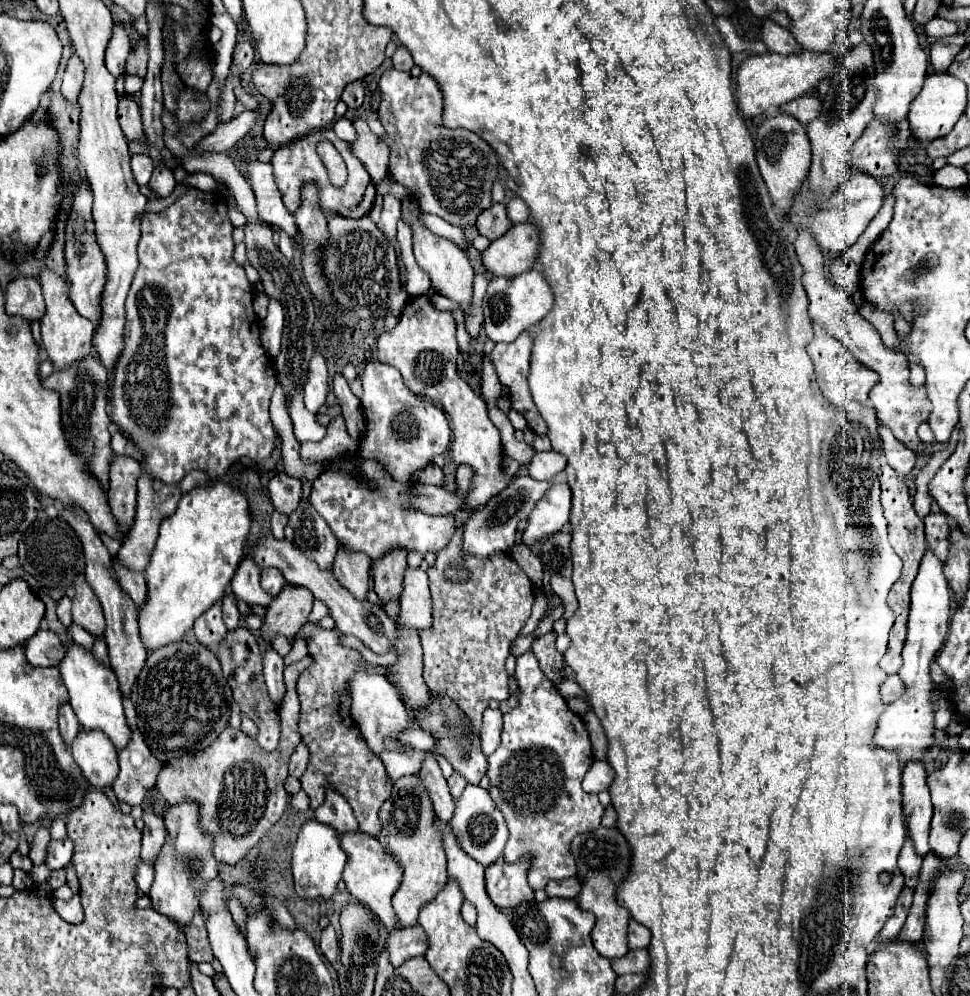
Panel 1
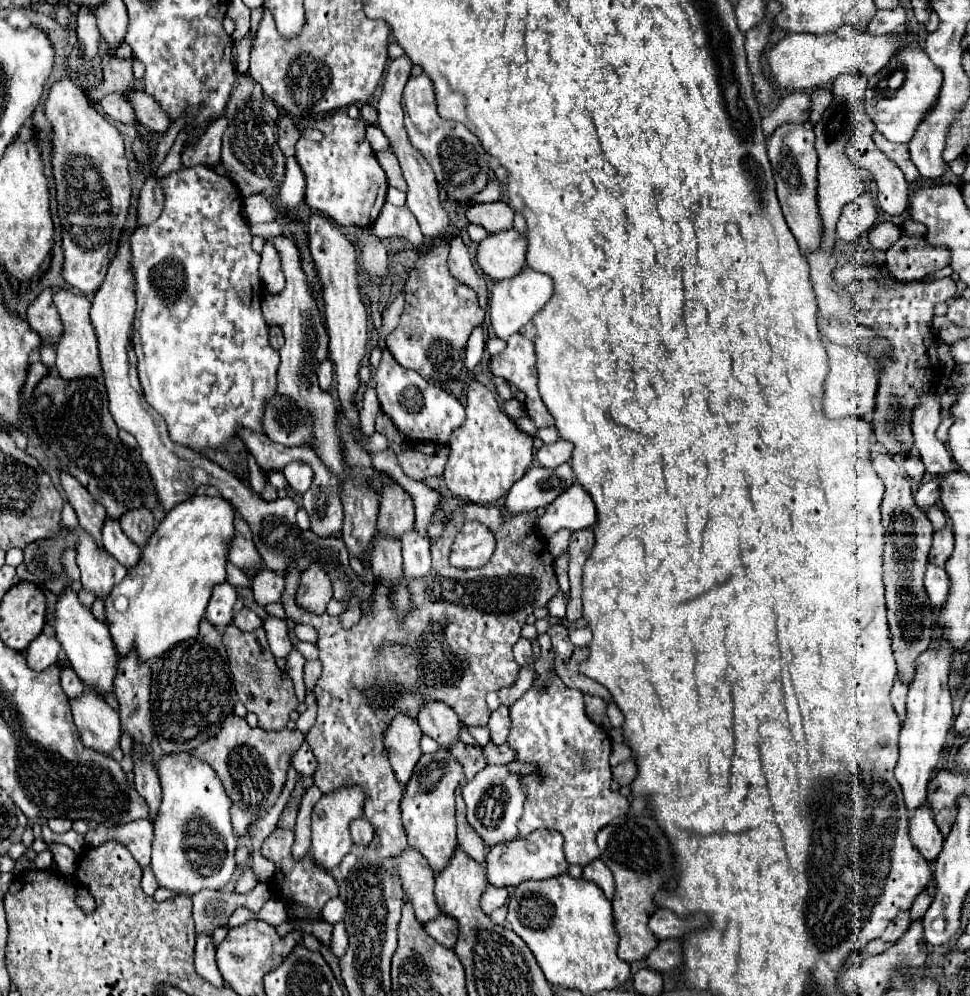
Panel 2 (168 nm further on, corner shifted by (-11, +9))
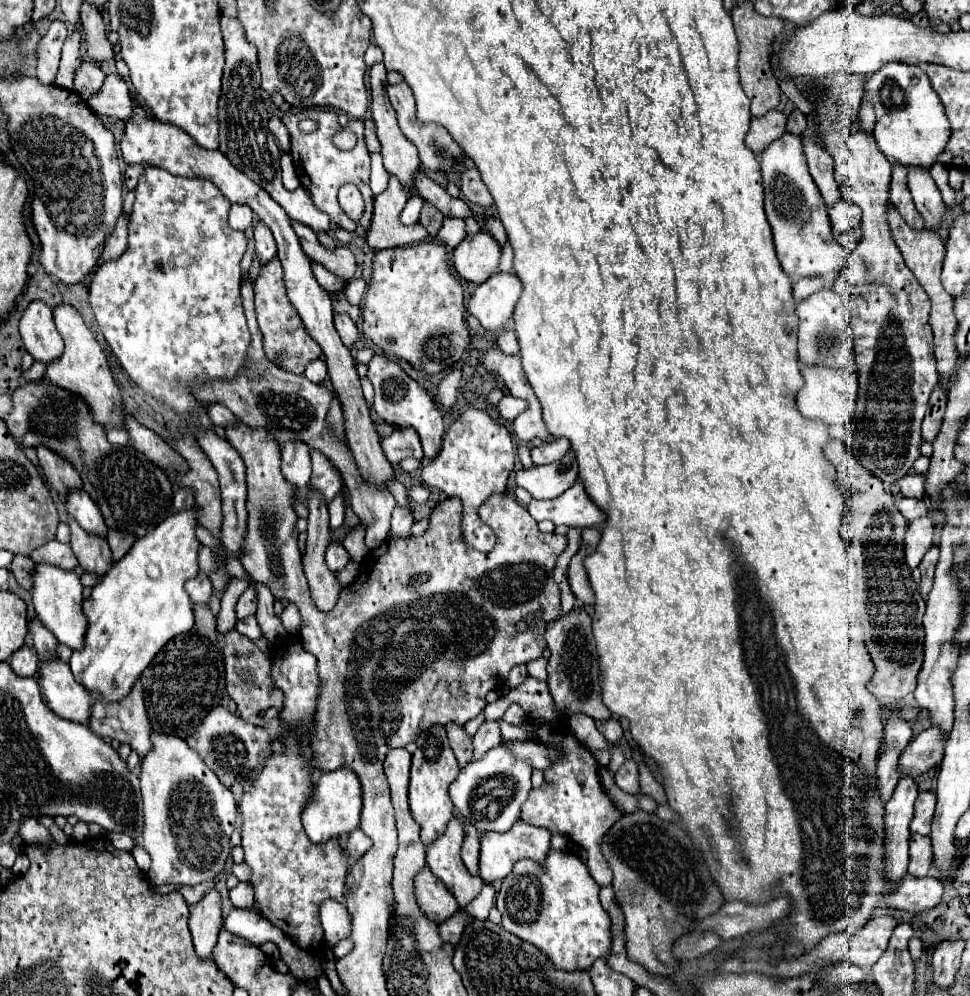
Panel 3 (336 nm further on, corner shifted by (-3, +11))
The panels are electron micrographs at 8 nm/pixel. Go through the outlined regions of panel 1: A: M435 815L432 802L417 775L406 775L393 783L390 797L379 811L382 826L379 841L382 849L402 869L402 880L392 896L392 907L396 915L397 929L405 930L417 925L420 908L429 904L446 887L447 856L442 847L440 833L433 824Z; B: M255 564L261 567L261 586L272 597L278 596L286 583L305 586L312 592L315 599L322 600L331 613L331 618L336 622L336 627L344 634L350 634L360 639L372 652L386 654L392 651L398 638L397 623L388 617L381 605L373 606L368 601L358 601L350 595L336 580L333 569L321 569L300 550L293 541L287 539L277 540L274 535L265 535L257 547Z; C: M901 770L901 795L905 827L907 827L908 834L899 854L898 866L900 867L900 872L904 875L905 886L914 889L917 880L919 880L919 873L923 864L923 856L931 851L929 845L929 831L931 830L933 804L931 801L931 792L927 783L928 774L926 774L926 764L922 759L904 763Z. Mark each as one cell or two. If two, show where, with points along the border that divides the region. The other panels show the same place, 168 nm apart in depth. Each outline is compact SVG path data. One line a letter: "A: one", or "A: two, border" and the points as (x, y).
A: one
B: two, border (261, 568), (277, 567), (287, 582)
C: two, border (908, 833), (912, 840), (912, 846), (922, 857)

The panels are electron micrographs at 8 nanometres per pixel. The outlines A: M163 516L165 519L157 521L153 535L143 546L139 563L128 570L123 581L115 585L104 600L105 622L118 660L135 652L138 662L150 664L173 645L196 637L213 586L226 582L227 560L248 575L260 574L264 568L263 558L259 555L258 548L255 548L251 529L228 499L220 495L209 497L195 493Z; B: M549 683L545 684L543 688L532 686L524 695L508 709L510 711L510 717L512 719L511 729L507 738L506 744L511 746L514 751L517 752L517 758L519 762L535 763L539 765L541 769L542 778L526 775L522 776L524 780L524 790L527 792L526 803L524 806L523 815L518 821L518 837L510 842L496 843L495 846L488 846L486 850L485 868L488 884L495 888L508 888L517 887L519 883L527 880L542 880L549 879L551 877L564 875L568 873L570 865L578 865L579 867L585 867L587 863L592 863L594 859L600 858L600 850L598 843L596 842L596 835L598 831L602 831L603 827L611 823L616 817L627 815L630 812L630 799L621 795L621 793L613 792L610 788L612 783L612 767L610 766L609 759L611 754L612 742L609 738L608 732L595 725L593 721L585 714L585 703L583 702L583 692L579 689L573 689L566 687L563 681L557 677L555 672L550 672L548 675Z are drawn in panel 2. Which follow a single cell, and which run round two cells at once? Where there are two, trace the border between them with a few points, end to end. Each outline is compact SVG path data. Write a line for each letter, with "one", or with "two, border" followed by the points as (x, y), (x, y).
A: two, border (234, 510), (233, 534), (227, 541), (226, 546), (227, 559)
B: two, border (518, 836), (538, 828), (555, 830), (562, 837), (562, 849), (569, 865)

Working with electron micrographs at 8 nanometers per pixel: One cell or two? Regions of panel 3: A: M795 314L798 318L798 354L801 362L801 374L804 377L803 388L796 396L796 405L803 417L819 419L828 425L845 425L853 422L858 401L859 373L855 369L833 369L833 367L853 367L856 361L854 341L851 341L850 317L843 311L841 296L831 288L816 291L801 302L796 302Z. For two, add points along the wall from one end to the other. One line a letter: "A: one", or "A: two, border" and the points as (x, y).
A: two, border (802, 366), (825, 364), (832, 367)

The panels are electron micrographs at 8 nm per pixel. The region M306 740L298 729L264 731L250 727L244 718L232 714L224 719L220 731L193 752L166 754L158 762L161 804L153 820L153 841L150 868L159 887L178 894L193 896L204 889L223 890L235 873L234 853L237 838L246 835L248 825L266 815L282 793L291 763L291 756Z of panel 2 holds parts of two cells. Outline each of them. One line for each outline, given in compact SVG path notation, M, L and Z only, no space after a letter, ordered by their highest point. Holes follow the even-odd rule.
M232 714L224 719L220 731L193 750L194 756L213 768L231 799L231 822L238 836L246 835L248 825L266 815L282 793L291 756L306 740L298 729L264 731L250 727L244 718Z
M193 752L166 754L158 762L157 771L161 785L161 804L153 820L153 841L150 868L159 887L178 894L193 896L204 889L223 890L235 873L234 853L238 835L231 822L231 799L215 770L194 756Z

